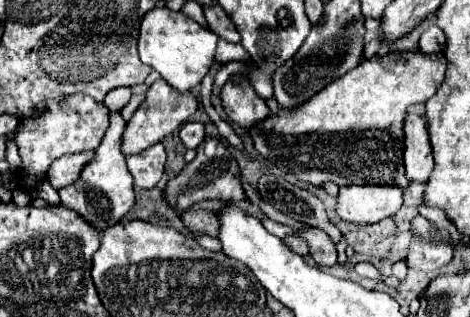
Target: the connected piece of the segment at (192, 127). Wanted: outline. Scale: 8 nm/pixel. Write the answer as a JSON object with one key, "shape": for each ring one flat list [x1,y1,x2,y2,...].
{"shape":[[188,122,180,128,180,138,186,144,186,148,198,148,204,142,204,124,202,122]]}

